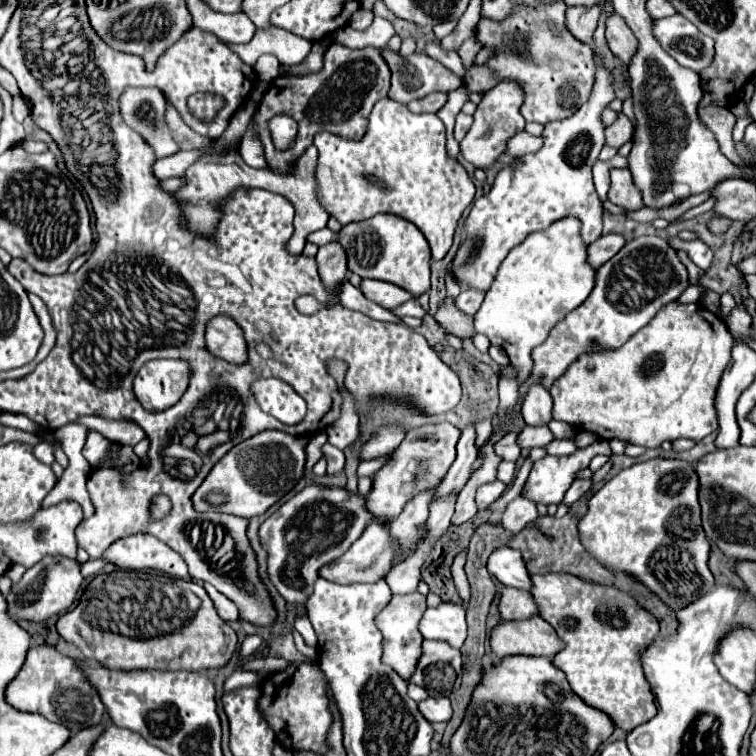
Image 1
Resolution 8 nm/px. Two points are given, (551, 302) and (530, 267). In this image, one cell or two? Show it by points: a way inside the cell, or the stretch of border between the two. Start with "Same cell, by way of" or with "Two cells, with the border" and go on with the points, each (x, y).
Same cell, by way of (555, 300)

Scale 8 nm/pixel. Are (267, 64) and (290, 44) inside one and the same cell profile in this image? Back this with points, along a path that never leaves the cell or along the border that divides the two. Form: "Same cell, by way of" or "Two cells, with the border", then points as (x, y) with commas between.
Two cells, with the border (253, 66), (260, 59), (260, 56), (264, 54), (275, 54), (276, 58), (278, 58), (278, 60), (281, 62), (282, 66)

